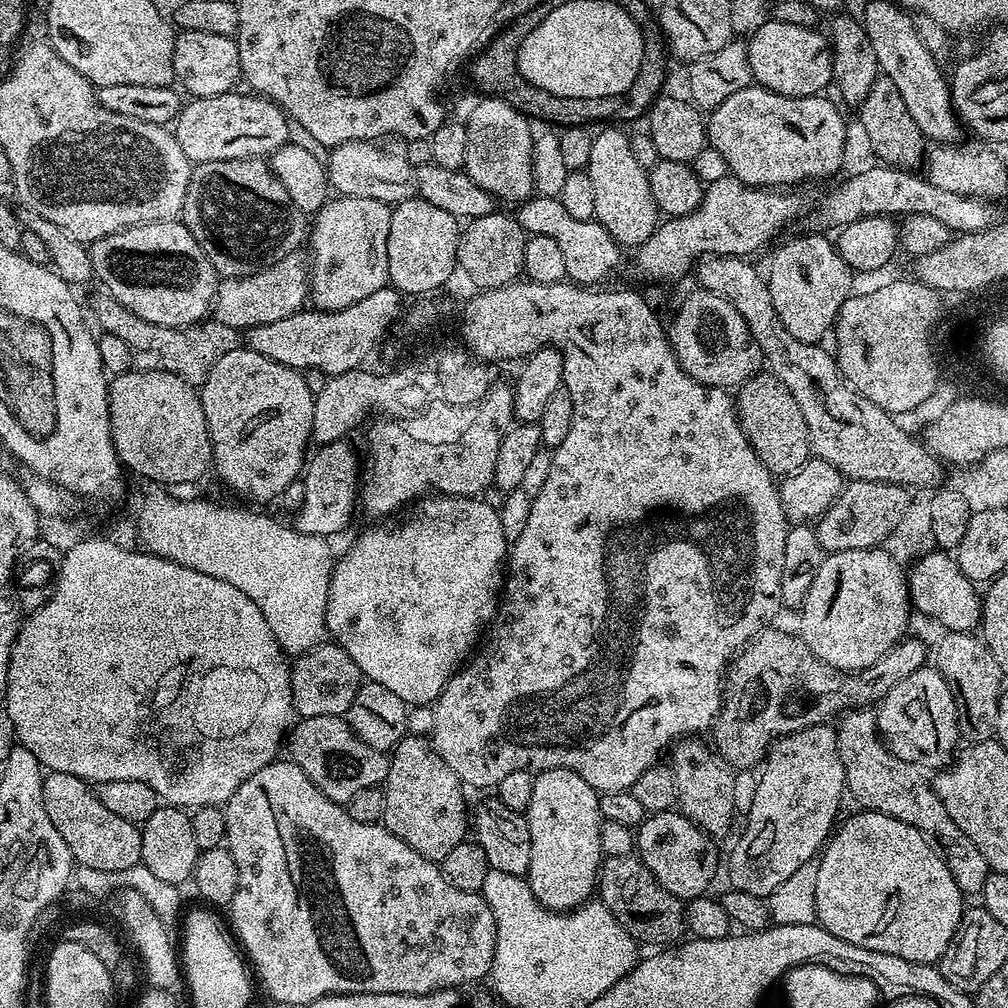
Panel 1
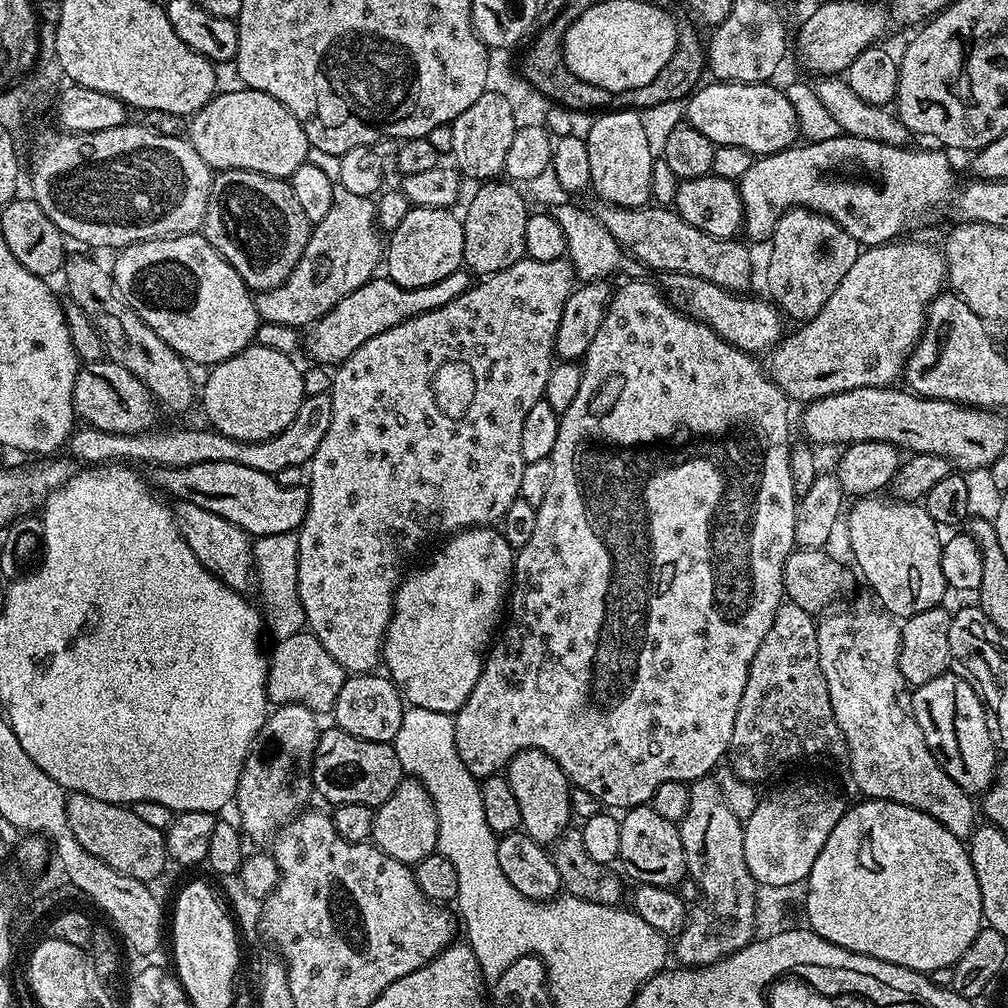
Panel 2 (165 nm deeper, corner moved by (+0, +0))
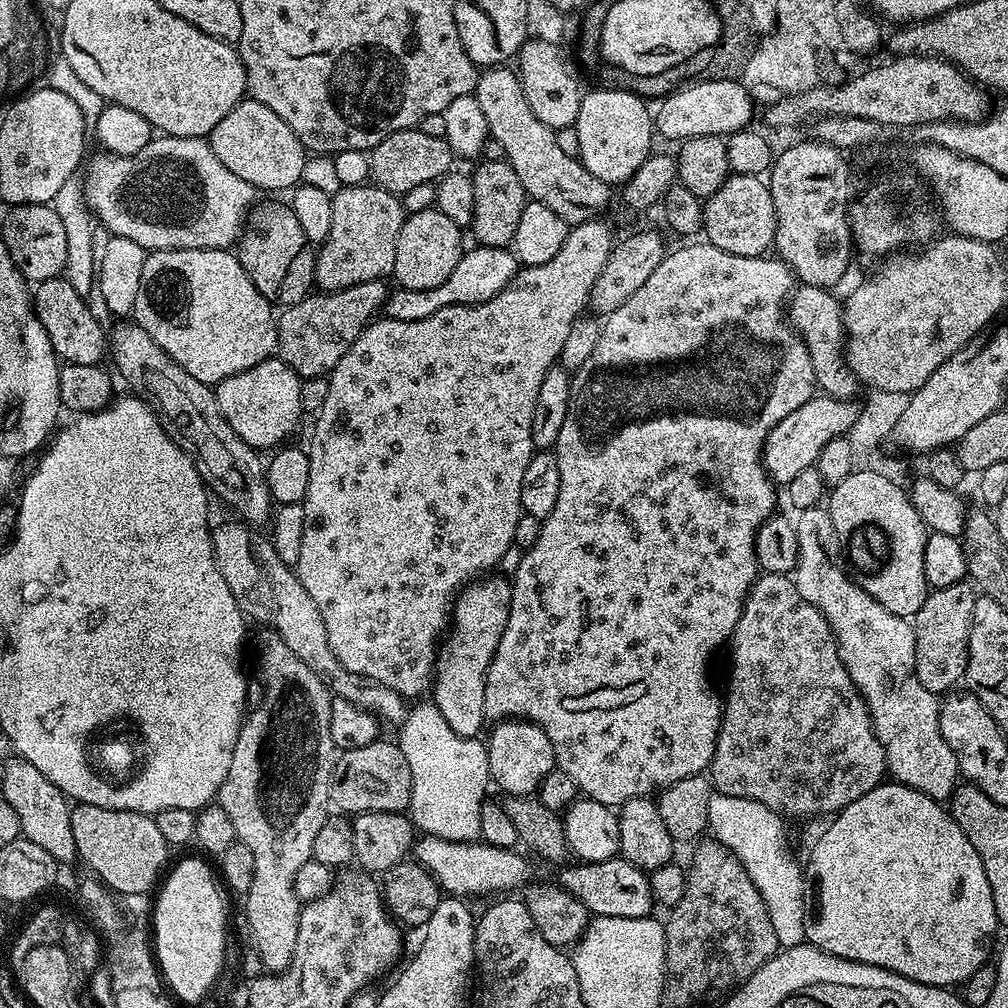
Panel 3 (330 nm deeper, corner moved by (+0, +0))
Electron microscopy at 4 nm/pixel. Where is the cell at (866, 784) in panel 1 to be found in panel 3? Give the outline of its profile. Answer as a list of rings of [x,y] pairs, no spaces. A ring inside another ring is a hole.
[[[827,507],[805,508],[797,516],[800,517],[795,517],[794,523],[800,553],[794,569],[796,589],[798,594],[802,594],[802,598],[806,598],[806,602],[810,602],[822,613],[834,634],[842,662],[868,708],[872,732],[884,748],[887,775],[895,783],[918,790],[931,800],[951,801],[952,793],[958,787],[960,767],[956,755],[950,750],[950,746],[946,746],[946,738],[942,738],[937,697],[930,690],[926,690],[916,677],[915,627],[905,617],[895,616],[890,610],[886,610],[886,606],[879,604],[859,582],[853,577],[851,580],[832,561],[832,556],[824,544],[837,543],[838,537]]]

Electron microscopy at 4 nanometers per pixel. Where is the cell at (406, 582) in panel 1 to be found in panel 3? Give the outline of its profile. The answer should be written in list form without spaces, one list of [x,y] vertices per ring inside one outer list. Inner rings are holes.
[[[488,574],[469,583],[455,597],[454,607],[450,612],[454,621],[451,625],[452,637],[448,641],[445,639],[439,649],[438,667],[434,672],[436,681],[430,689],[431,703],[435,704],[442,718],[450,722],[450,730],[454,730],[454,734],[473,738],[481,735],[480,727],[486,724],[486,674],[504,633],[508,608],[512,604],[512,585],[509,577],[492,575],[496,574]]]

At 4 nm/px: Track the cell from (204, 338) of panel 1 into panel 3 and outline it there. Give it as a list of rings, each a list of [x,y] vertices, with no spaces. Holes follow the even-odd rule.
[[[371,280],[337,292],[320,290],[317,296],[308,296],[290,305],[284,313],[279,313],[276,325],[276,352],[279,359],[289,364],[301,378],[331,373],[342,354],[350,350],[350,346],[377,315],[375,312],[380,299],[382,304],[390,292],[386,285],[384,280]]]

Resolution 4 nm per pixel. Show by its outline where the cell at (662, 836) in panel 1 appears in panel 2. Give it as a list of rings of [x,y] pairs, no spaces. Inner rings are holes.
[[[648,804],[627,809],[619,817],[619,822],[622,834],[619,863],[624,864],[623,871],[628,871],[633,881],[641,884],[675,889],[685,879],[688,870],[679,827],[662,818],[662,814],[655,812]]]

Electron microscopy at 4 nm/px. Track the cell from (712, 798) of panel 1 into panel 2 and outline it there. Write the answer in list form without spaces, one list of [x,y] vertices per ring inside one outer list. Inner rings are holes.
[[[711,775],[690,784],[690,810],[679,822],[687,875],[695,882],[698,902],[688,910],[684,929],[674,940],[674,956],[686,968],[701,968],[740,952],[757,939],[755,894],[758,883],[746,866],[744,824],[726,806],[722,790]]]

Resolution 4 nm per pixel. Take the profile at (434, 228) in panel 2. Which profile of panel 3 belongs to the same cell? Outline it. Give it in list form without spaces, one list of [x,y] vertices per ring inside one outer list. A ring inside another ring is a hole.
[[[435,207],[405,215],[392,271],[394,280],[400,283],[397,285],[404,290],[430,290],[446,282],[466,251],[466,243],[460,236],[463,236],[462,229]]]

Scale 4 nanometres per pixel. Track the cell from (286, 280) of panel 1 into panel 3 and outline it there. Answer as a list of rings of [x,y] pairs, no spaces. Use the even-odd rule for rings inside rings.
[[[372,182],[349,184],[331,193],[334,222],[330,234],[319,245],[316,256],[316,280],[326,292],[337,292],[362,282],[384,280],[392,276],[394,254],[398,254],[398,234],[404,225],[401,197]]]

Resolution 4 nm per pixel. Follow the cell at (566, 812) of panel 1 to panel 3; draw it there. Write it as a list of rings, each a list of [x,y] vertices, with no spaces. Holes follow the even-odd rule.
[[[509,720],[495,725],[492,737],[487,737],[486,747],[488,750],[488,775],[508,796],[531,797],[539,789],[544,781],[544,776],[550,774],[556,767],[554,758],[554,746],[550,746],[550,738],[538,727],[537,724],[531,724],[529,720]]]

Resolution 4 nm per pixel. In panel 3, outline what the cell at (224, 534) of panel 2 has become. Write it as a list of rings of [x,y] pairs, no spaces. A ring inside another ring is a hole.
[[[243,522],[236,524],[220,524],[211,529],[212,548],[216,551],[216,565],[232,587],[234,598],[238,602],[245,617],[265,624],[265,629],[271,630],[294,650],[306,666],[310,666],[317,674],[323,676],[329,689],[339,699],[349,700],[362,706],[367,712],[372,712],[385,725],[399,725],[406,715],[405,697],[399,696],[394,690],[382,686],[378,682],[366,679],[353,672],[348,672],[334,658],[334,650],[330,650],[330,642],[326,638],[326,622],[322,614],[318,614],[318,606],[314,606],[314,598],[306,594],[306,586],[296,576],[289,565],[282,562],[276,552],[276,546],[267,535],[259,536],[259,531],[253,530]]]

